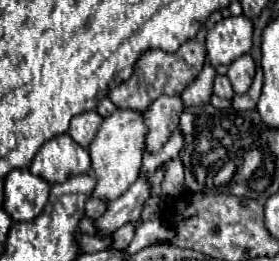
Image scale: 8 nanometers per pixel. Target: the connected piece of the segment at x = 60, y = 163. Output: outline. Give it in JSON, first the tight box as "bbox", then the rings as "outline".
{"bbox":[29,133,91,185],"outline":[[[67,133],[47,141],[35,155],[29,171],[43,177],[49,185],[65,183],[67,179],[87,173],[91,169],[91,155],[85,147],[75,143]]]}

